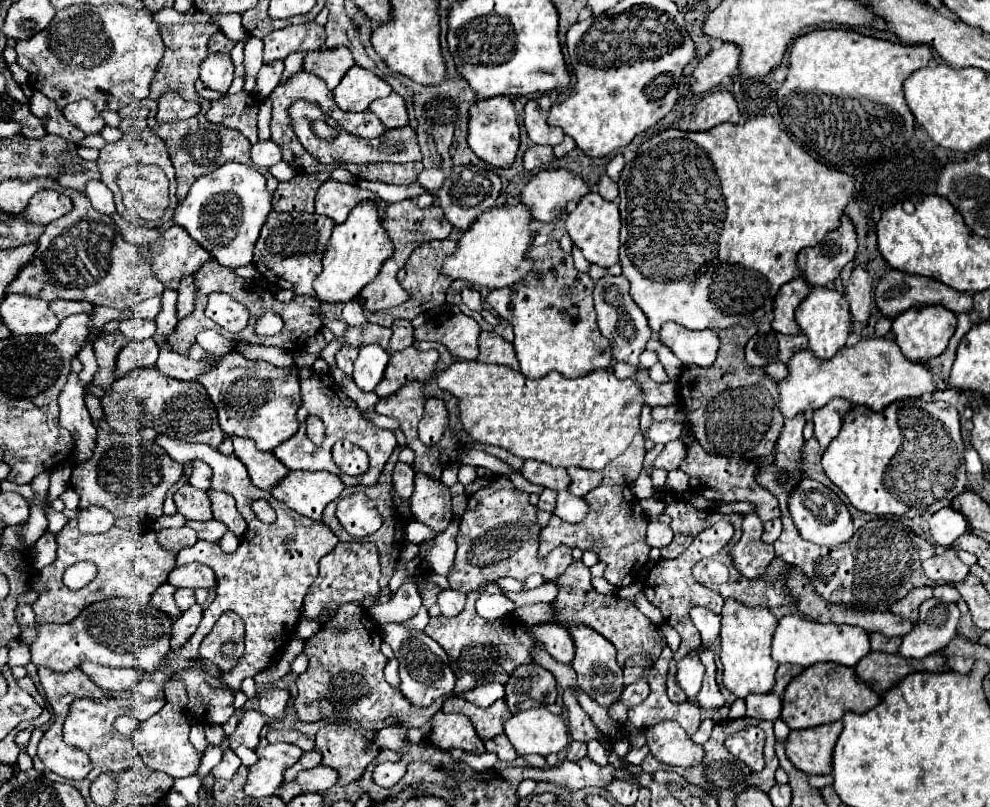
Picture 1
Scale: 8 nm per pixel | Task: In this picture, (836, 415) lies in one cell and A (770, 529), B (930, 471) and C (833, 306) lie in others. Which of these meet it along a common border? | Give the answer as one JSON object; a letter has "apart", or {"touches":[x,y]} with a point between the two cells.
{"A":"apart","B":{"touches":[840,428]},"C":"apart"}

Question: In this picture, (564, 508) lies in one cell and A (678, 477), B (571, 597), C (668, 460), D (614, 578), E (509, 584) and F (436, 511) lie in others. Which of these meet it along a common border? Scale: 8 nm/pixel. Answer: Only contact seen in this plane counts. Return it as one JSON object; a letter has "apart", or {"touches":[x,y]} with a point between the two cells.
{"A":"apart","B":"apart","C":"apart","D":{"touches":[578,521]},"E":"apart","F":"apart"}

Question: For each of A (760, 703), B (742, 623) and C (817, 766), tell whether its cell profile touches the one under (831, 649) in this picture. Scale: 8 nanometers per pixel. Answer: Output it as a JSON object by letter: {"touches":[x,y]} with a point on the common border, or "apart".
{"A":"apart","B":{"touches":[770,644]},"C":"apart"}

